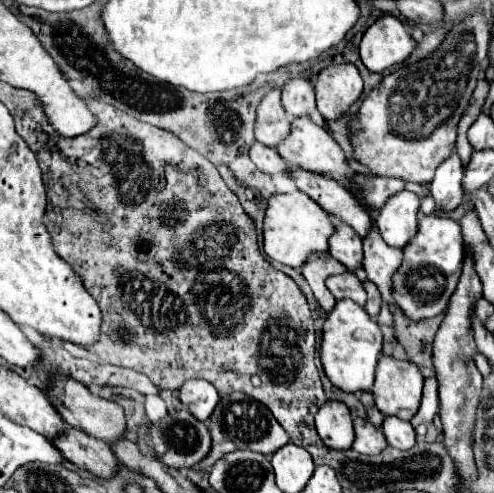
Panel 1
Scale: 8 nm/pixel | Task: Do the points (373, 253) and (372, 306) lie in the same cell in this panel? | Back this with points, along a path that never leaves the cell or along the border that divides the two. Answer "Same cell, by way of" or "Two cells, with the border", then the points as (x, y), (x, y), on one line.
Two cells, with the border (367, 278), (370, 281), (372, 281), (372, 283), (376, 284), (376, 287), (378, 287), (378, 289), (380, 290), (381, 298), (383, 299)

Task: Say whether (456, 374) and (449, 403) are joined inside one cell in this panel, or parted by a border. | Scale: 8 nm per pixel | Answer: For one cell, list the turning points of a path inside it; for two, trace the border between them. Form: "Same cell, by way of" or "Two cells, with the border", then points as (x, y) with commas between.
Same cell, by way of (450, 388)

